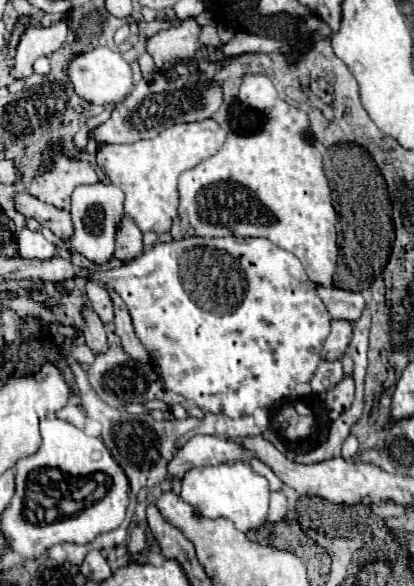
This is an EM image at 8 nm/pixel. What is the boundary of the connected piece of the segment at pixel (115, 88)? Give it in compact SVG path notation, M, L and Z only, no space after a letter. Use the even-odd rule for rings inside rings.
M96 47L86 55L78 55L72 63L68 63L68 77L74 85L74 91L94 105L120 105L132 93L132 69L124 61L118 51L108 47Z

